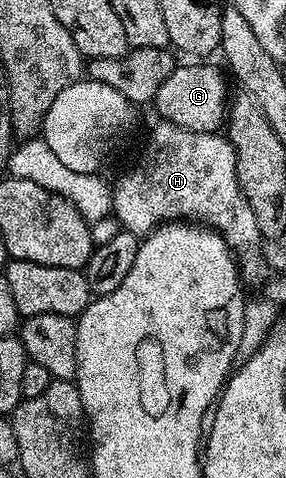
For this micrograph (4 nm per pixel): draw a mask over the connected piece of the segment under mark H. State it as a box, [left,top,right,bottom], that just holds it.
[112,119,265,285]

